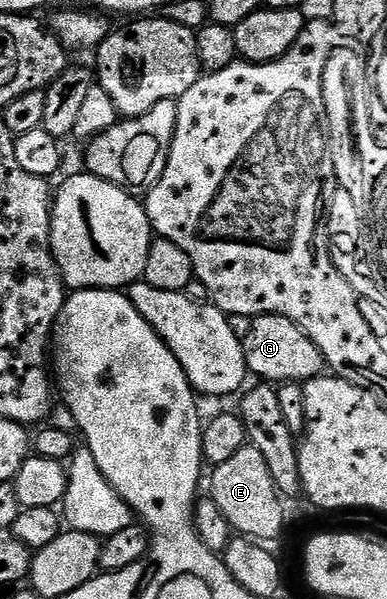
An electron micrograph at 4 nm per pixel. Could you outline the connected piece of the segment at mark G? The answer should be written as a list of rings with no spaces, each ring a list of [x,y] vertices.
[[[255,316],[248,321],[249,329],[243,332],[241,345],[245,361],[252,375],[257,375],[256,379],[261,382],[272,382],[274,385],[292,384],[294,382],[304,382],[313,380],[326,371],[327,365],[319,346],[307,338],[307,334],[295,322],[291,322],[282,316]]]

